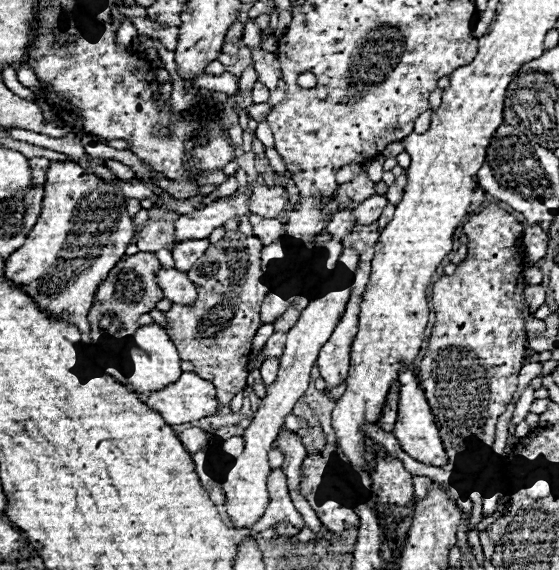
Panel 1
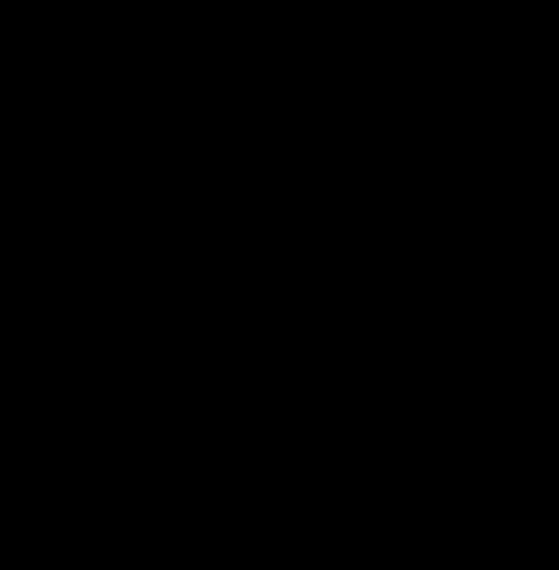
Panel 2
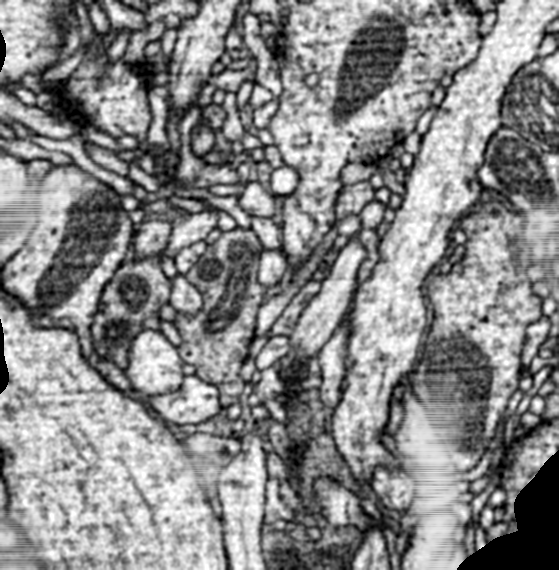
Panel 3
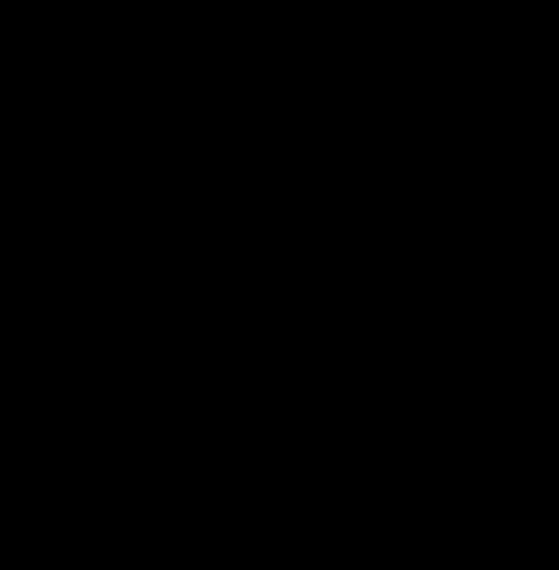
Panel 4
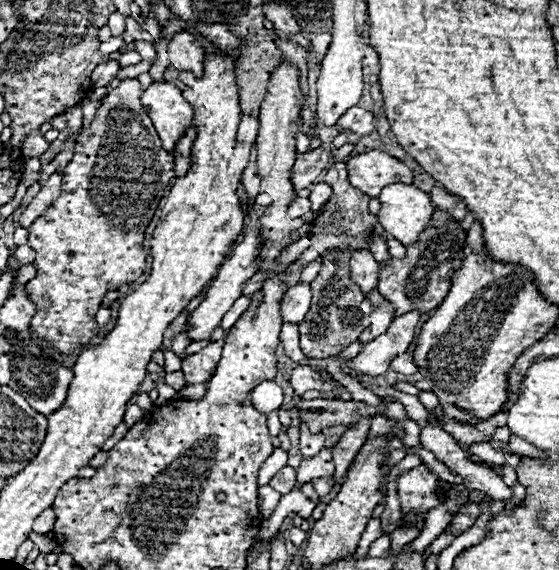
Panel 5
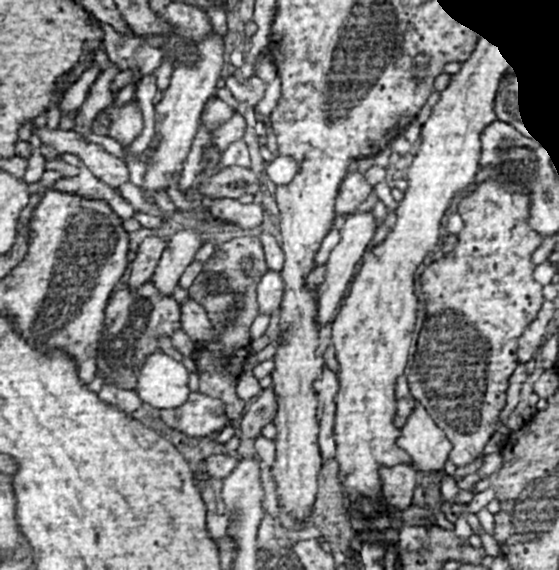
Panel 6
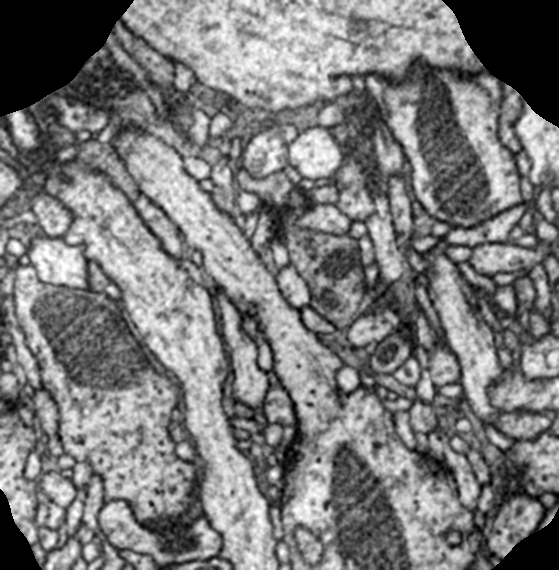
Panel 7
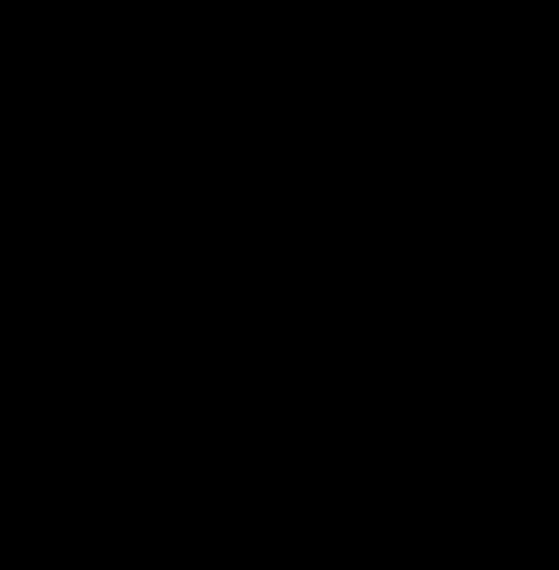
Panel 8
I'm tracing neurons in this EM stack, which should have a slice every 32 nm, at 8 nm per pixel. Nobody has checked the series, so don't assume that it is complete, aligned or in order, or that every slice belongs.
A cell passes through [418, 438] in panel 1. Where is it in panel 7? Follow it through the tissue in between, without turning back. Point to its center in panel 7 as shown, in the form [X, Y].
[56, 263]

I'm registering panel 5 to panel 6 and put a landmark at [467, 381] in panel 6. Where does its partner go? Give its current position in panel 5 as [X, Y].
[115, 160]

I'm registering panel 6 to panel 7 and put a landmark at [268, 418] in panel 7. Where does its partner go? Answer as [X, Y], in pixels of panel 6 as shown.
[368, 191]

